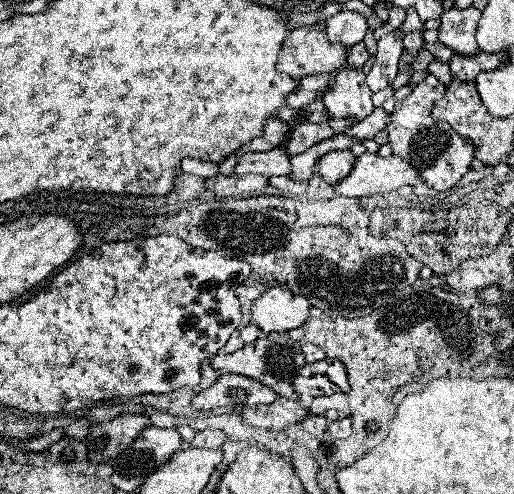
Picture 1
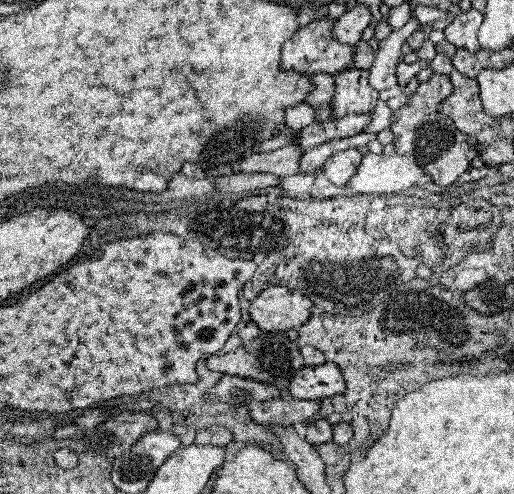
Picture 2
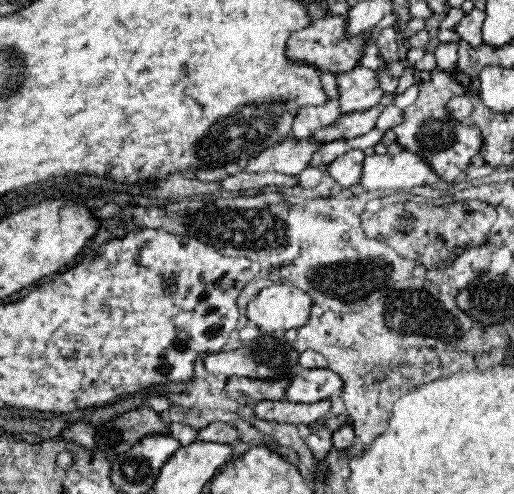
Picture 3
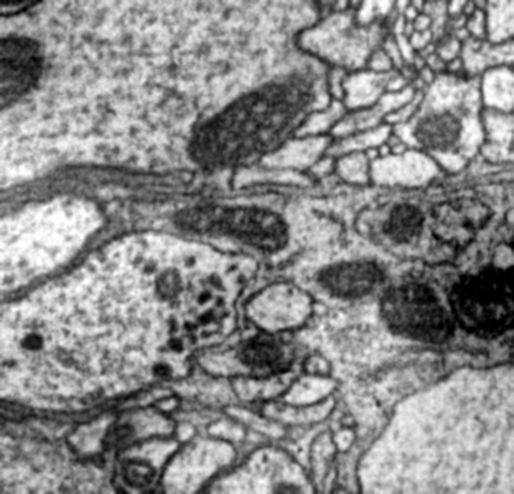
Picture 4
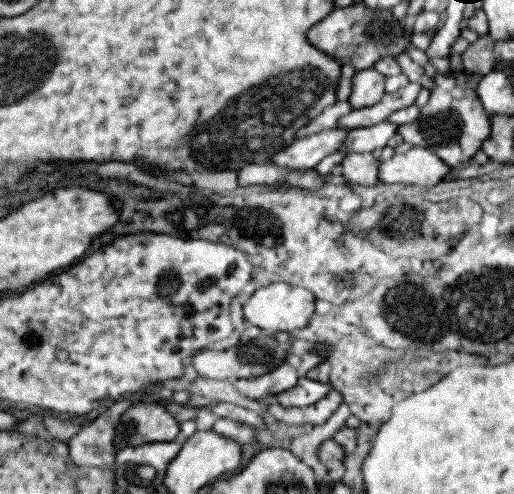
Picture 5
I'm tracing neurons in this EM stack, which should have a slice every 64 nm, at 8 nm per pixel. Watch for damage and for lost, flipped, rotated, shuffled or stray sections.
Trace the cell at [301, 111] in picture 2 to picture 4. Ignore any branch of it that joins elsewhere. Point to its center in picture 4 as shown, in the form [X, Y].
[318, 123]

